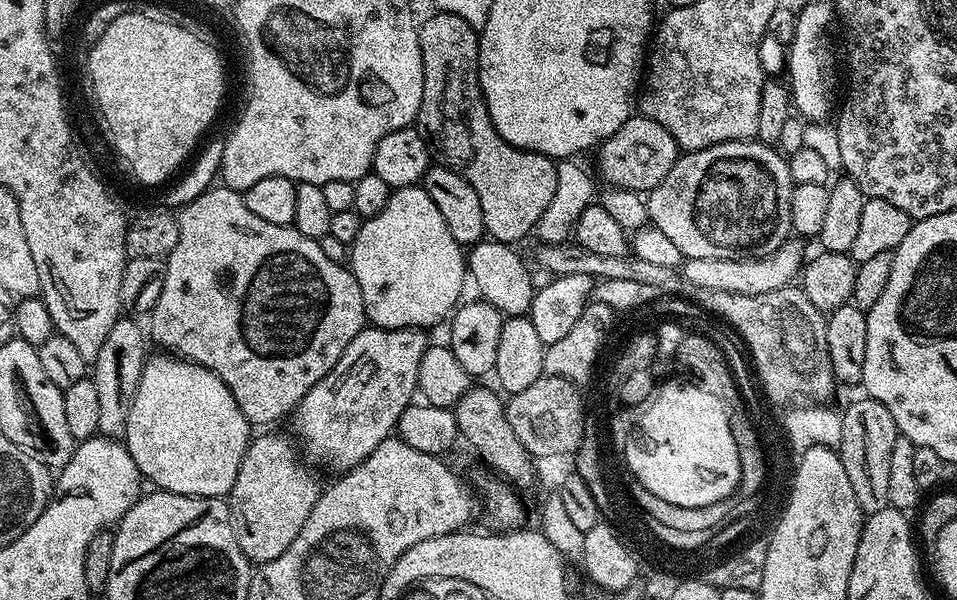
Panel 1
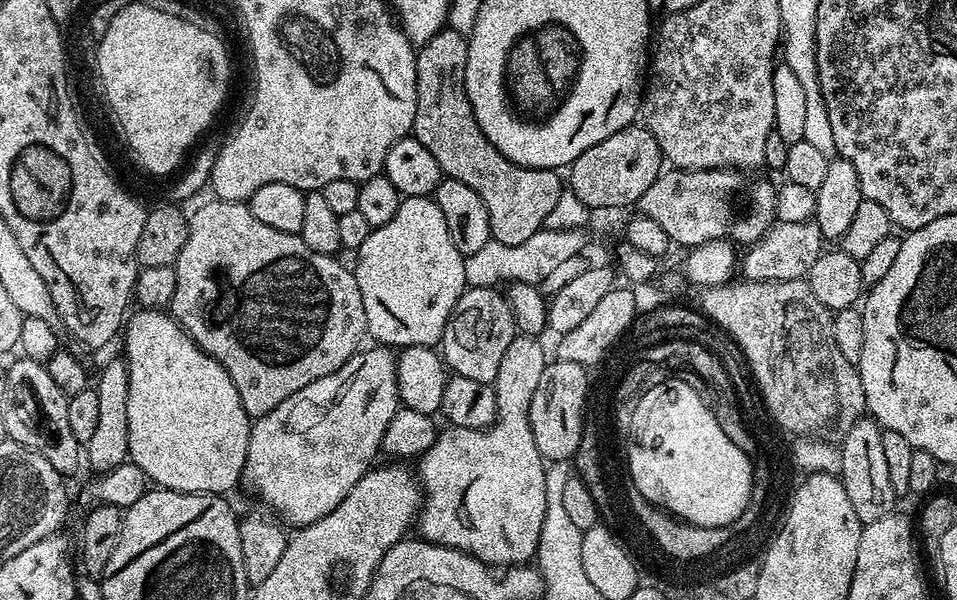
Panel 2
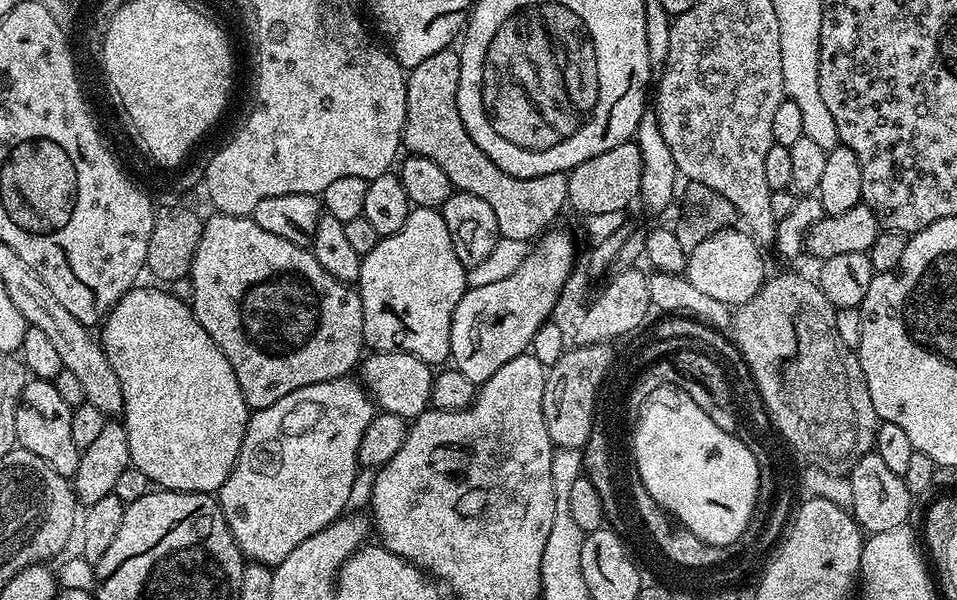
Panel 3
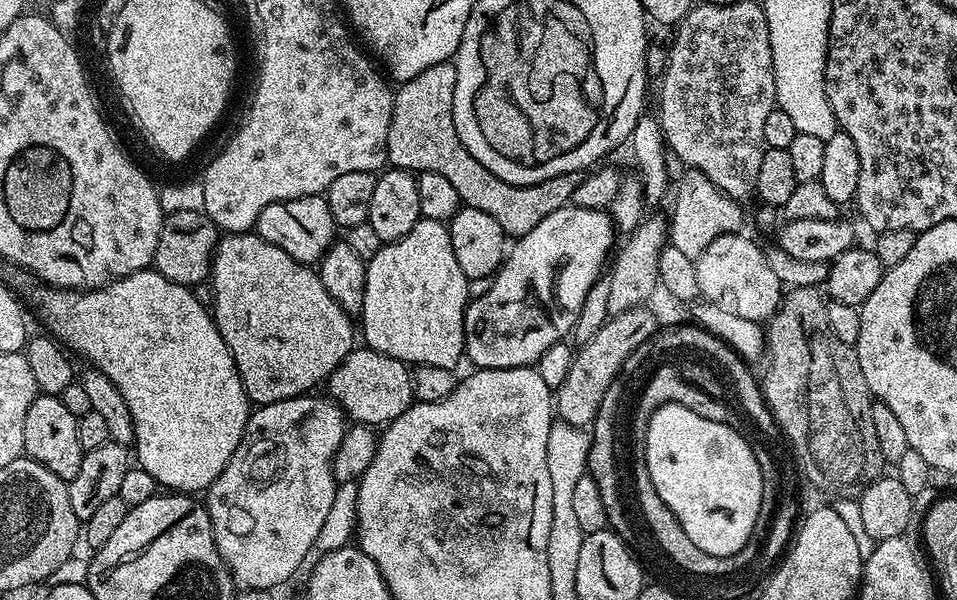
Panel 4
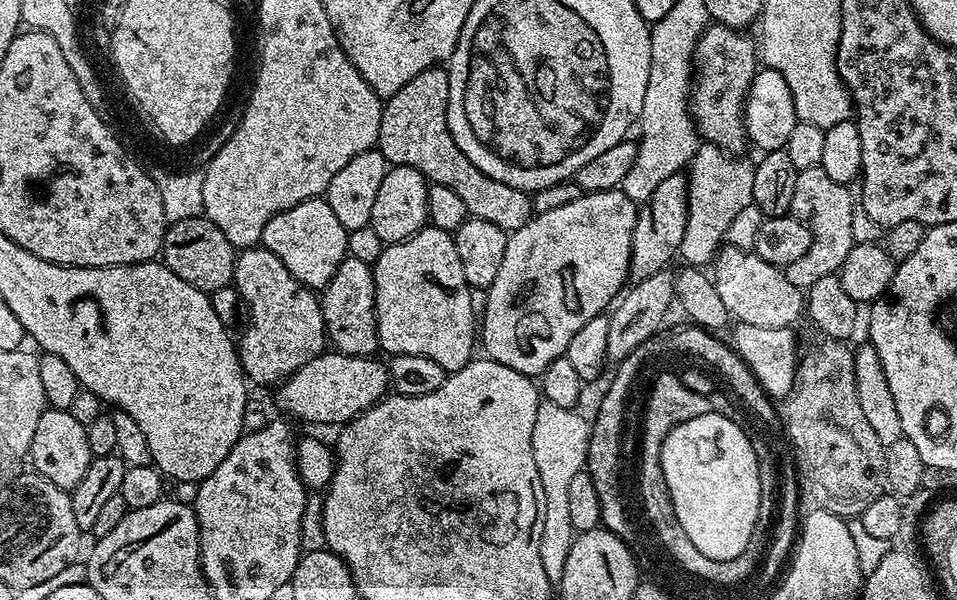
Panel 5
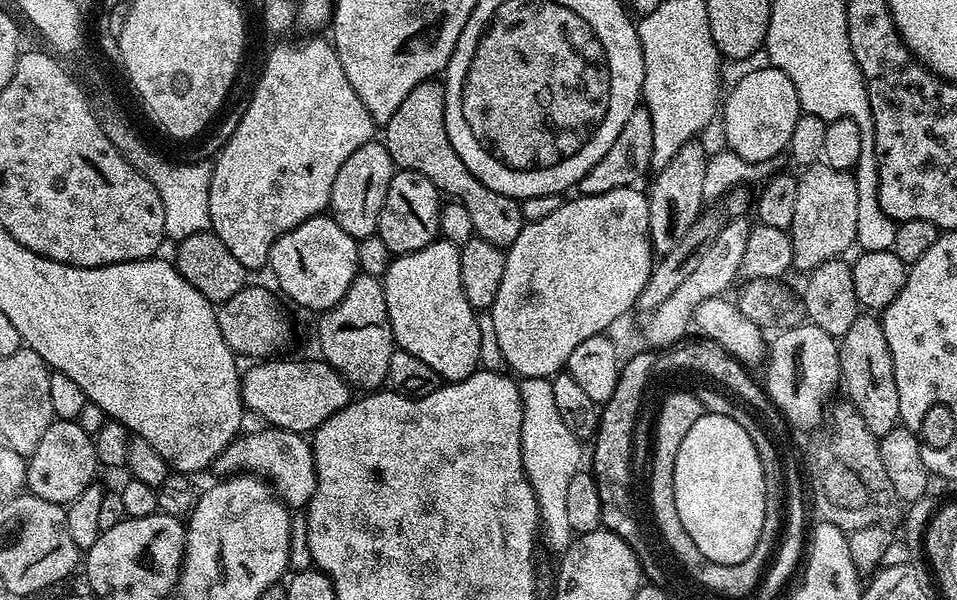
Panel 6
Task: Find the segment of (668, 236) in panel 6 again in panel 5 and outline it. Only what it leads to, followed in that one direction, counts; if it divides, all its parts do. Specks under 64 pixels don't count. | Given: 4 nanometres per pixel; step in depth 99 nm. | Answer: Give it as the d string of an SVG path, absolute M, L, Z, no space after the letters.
M677 174L666 178L658 185L652 197L646 202L648 217L636 221L633 232L632 257L629 259L629 273L633 281L645 280L669 267L668 263L680 250L680 243L686 232L688 216L688 181Z

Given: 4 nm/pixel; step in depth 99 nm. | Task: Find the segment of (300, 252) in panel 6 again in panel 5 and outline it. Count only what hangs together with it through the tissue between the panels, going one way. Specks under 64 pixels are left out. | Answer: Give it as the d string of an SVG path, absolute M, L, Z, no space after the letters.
M317 198L298 202L298 206L274 214L274 218L266 222L266 230L262 230L260 244L276 255L298 282L313 290L322 290L348 255L348 234L334 210L330 210L327 199Z

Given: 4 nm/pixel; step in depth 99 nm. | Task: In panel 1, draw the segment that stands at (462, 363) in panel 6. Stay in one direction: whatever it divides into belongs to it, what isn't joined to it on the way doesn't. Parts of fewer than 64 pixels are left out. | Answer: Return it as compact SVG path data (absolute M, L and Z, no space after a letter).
M423 186L395 189L384 209L361 223L350 252L350 270L358 282L358 290L362 290L365 317L377 328L428 330L461 303L464 278L466 282L466 252L461 244L454 242L438 206L434 206L434 198L426 194Z

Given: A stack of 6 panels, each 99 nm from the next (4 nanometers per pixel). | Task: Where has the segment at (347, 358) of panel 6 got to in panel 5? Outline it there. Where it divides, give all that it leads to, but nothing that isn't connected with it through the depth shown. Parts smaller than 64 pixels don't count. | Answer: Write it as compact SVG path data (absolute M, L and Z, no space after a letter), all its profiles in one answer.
M345 256L334 278L322 289L320 309L324 311L324 331L331 347L347 356L377 355L380 348L376 325L376 287L372 265L353 256Z

